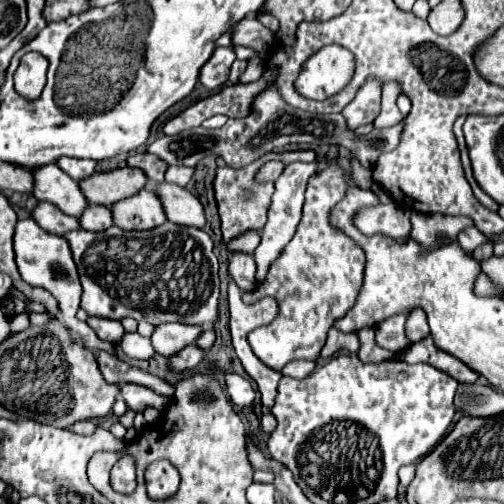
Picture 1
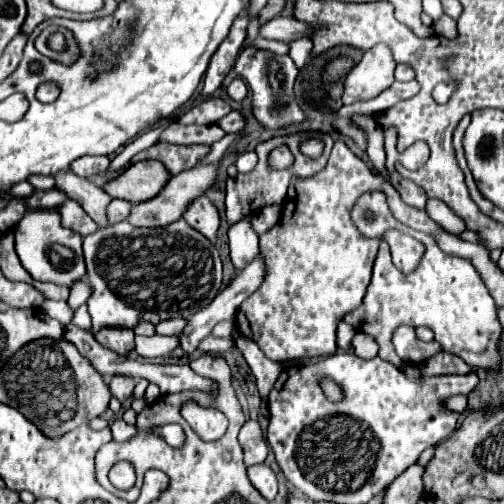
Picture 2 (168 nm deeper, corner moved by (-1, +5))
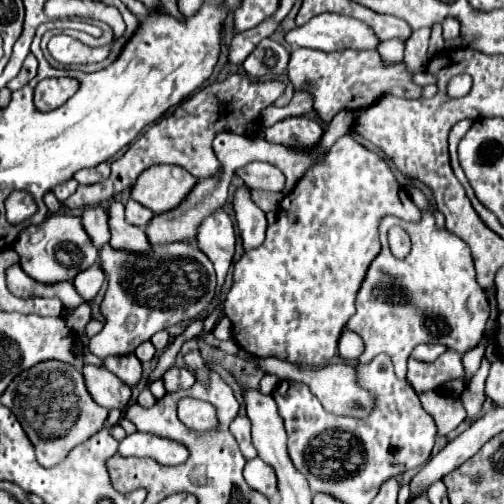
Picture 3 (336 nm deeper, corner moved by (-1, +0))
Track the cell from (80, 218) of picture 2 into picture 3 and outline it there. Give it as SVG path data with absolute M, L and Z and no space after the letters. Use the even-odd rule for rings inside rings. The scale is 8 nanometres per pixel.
M94 205L94 207L84 209L82 223L84 223L84 229L88 231L88 235L96 247L108 245L108 241L110 241L108 211L102 205Z

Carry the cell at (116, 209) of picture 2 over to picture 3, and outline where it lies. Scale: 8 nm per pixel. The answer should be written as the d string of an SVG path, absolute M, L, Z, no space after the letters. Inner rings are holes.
M130 199L130 201L126 203L126 219L128 219L128 223L144 229L144 227L148 225L148 221L152 219L152 211L146 209L144 205L140 205L138 201Z

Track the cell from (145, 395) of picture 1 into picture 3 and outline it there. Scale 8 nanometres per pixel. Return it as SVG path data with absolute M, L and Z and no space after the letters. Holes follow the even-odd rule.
M84 365L82 375L92 399L104 409L124 409L130 401L130 387L102 365Z

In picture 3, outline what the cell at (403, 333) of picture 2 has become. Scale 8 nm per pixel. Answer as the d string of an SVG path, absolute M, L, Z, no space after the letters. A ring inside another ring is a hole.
M446 351L434 363L422 363L412 357L408 361L408 383L418 395L452 379L466 383L462 355L456 355L456 351Z

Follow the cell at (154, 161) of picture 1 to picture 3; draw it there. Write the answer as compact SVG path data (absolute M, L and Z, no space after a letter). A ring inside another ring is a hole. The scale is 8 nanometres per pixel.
M232 73L224 81L216 81L196 91L186 99L174 113L156 121L142 137L138 137L128 151L112 163L110 181L100 181L96 185L80 185L78 191L64 201L66 207L88 207L96 203L104 203L114 199L126 189L132 189L138 175L158 163L180 165L190 171L198 179L220 177L222 165L212 151L212 139L222 133L238 133L246 137L254 137L260 131L260 113L272 105L282 93L286 85L282 81L252 81L246 75Z

